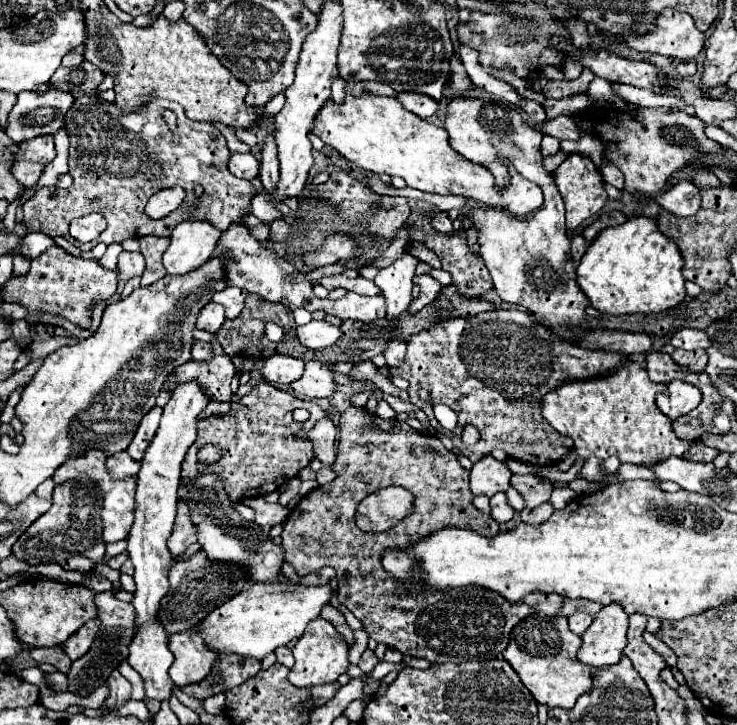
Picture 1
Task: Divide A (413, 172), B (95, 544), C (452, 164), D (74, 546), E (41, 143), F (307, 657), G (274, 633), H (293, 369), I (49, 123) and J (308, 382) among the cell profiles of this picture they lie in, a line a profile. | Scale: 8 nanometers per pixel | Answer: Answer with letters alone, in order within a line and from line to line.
A C
B D
E
F
G
H
I
J

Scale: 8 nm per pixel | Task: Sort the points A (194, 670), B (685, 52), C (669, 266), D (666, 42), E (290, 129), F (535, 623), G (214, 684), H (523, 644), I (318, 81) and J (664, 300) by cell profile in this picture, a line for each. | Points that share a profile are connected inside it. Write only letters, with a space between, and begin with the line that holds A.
A
B D
C J
E I
F H
G

